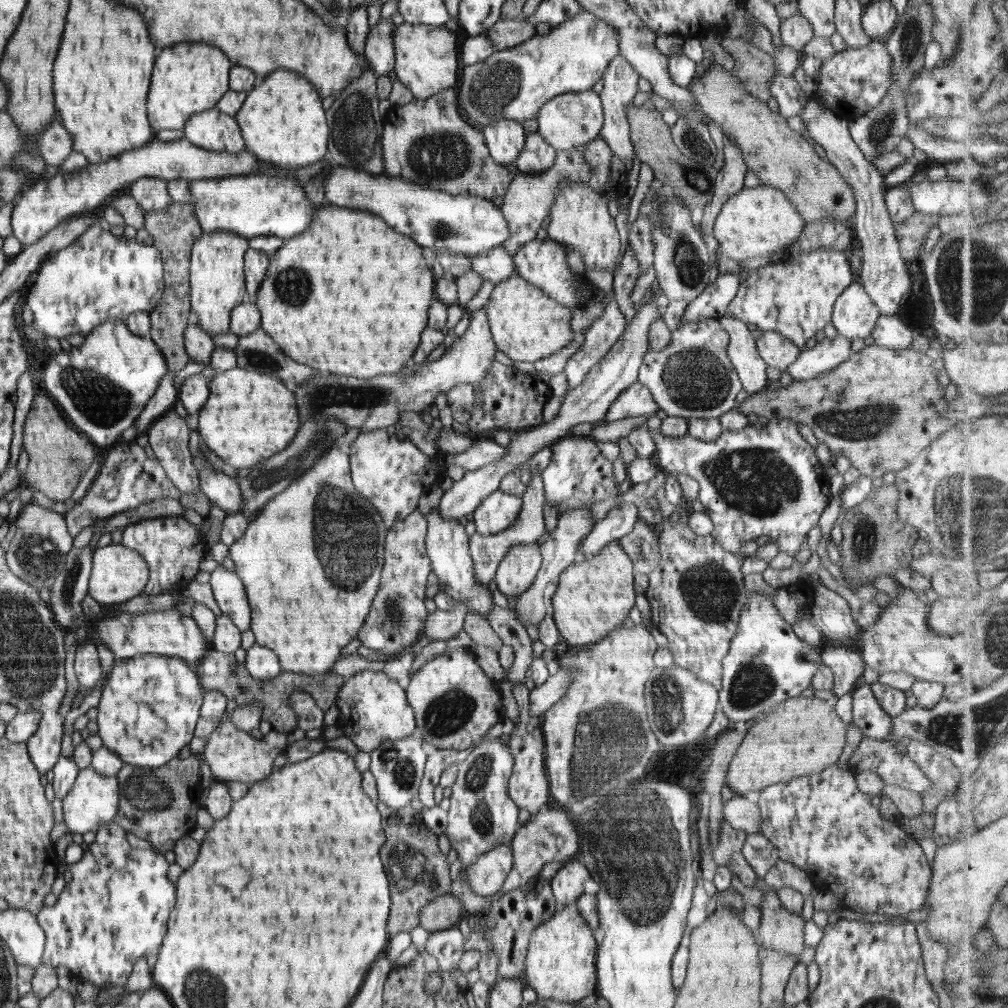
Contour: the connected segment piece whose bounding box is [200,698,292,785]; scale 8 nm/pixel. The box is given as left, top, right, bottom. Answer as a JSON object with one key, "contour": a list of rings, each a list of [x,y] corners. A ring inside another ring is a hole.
{"contour":[[[234,698],[228,700],[225,716],[218,724],[218,728],[208,736],[208,742],[200,754],[200,759],[208,762],[214,781],[224,783],[238,781],[251,785],[256,781],[264,780],[270,774],[272,759],[275,759],[278,754],[284,753],[292,741],[290,734],[273,729],[268,735],[262,736],[260,740],[253,738],[251,733],[239,730],[231,719],[232,712],[236,707]],[[287,737],[290,737],[290,742],[287,742]]]}

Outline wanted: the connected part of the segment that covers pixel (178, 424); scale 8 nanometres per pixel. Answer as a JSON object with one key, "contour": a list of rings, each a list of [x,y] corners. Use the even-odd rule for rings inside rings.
{"contour":[[[174,408],[166,411],[146,430],[154,456],[160,461],[165,474],[174,483],[174,486],[177,486],[178,490],[181,490],[184,494],[196,493],[201,489],[199,485],[199,471],[194,466],[192,455],[190,455],[190,450],[188,449],[189,432],[187,421],[178,415]]]}

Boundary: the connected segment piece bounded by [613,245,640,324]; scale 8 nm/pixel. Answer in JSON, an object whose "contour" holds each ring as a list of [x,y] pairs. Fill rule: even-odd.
{"contour":[[[631,246],[626,247],[622,262],[620,262],[619,268],[614,271],[613,292],[628,324],[637,311],[636,308],[630,307],[632,305],[630,294],[632,294],[634,284],[640,276],[640,263],[634,257],[634,251],[632,251]]]}

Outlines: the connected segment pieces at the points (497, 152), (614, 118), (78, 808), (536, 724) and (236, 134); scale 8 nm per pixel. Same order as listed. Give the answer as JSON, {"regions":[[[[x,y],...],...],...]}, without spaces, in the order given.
{"regions":[[[[494,120],[484,129],[484,141],[496,165],[514,164],[524,149],[525,138],[523,124],[514,120]]],[[[620,54],[612,58],[608,63],[607,69],[604,71],[602,80],[604,86],[599,93],[604,109],[604,123],[602,123],[602,131],[600,136],[604,138],[604,142],[608,144],[608,148],[612,150],[613,156],[626,159],[634,164],[636,152],[631,142],[631,132],[626,119],[627,106],[633,102],[634,95],[638,92],[638,79],[641,76],[639,72]]],[[[91,766],[83,768],[77,774],[73,787],[63,798],[63,818],[68,830],[72,834],[84,834],[86,832],[97,832],[102,826],[107,825],[116,818],[119,812],[122,788],[116,777],[101,775]]],[[[519,683],[512,687],[513,695],[519,706],[520,723],[515,724],[510,733],[510,742],[508,746],[514,757],[514,766],[509,778],[508,792],[515,806],[526,808],[531,816],[540,812],[541,806],[550,801],[549,780],[545,771],[545,741],[542,733],[542,717],[533,716],[529,711],[529,693],[530,690],[524,683]]],[[[216,107],[192,115],[183,130],[183,138],[206,151],[238,155],[246,149],[236,120]]]]}

